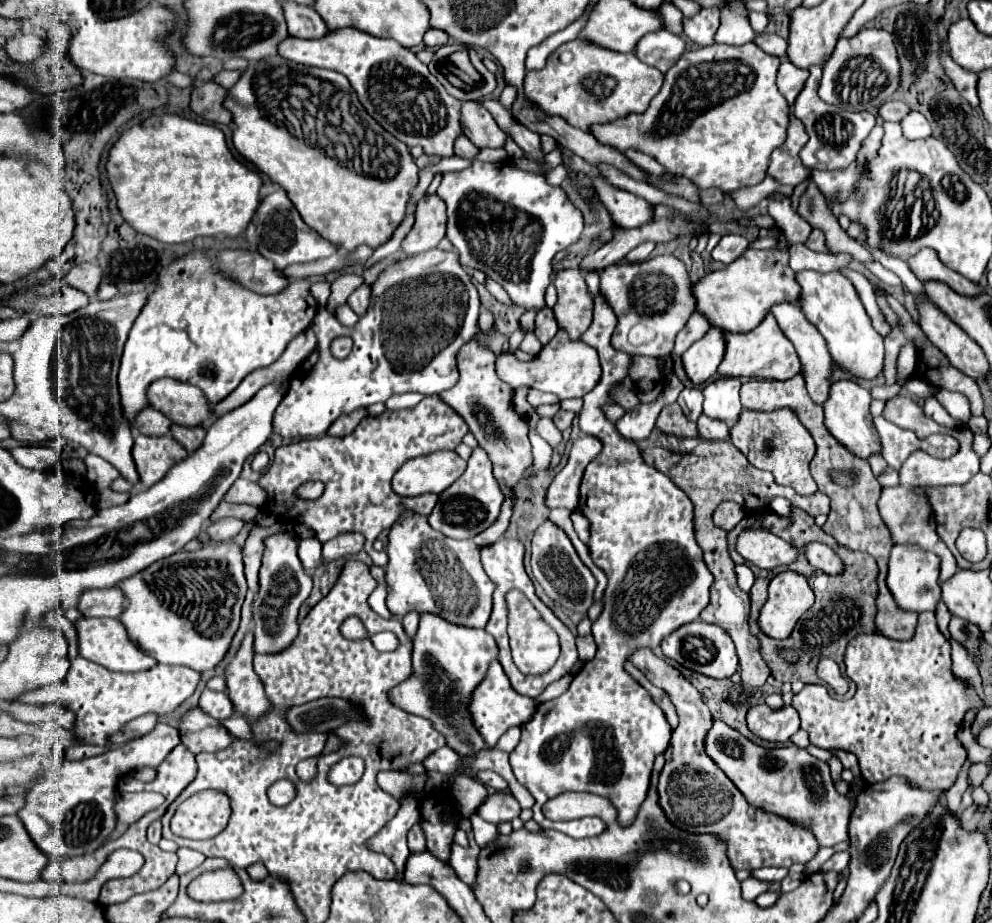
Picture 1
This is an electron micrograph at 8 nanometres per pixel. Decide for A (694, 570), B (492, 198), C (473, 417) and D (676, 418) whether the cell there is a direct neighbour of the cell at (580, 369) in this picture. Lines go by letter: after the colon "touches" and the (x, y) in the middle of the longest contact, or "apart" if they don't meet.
A: touches (599, 364)
B: touches (552, 338)
C: touches (497, 373)
D: apart

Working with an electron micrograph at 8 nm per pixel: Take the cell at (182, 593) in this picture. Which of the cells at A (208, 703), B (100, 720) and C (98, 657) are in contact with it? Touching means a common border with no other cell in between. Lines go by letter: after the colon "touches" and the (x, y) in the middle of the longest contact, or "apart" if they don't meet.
A: apart
B: touches (180, 665)
C: touches (135, 643)

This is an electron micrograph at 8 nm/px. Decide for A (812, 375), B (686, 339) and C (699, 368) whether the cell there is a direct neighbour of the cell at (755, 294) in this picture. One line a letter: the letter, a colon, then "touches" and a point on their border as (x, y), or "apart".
A: touches (783, 302)
B: touches (703, 316)
C: touches (718, 327)

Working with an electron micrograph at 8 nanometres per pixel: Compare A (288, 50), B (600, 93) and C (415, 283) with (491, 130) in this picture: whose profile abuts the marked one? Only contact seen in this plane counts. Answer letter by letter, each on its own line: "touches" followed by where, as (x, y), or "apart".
A: touches (460, 118)
B: apart
C: apart

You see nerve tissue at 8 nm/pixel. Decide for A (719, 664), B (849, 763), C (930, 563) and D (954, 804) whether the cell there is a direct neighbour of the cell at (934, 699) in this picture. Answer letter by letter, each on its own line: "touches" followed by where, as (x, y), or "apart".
A: apart
B: touches (854, 755)
C: touches (927, 610)
D: touches (956, 777)

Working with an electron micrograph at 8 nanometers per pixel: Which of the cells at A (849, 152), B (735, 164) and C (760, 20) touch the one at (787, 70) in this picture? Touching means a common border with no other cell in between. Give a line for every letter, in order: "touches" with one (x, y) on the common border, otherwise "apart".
A: touches (802, 88)
B: touches (779, 89)
C: apart

